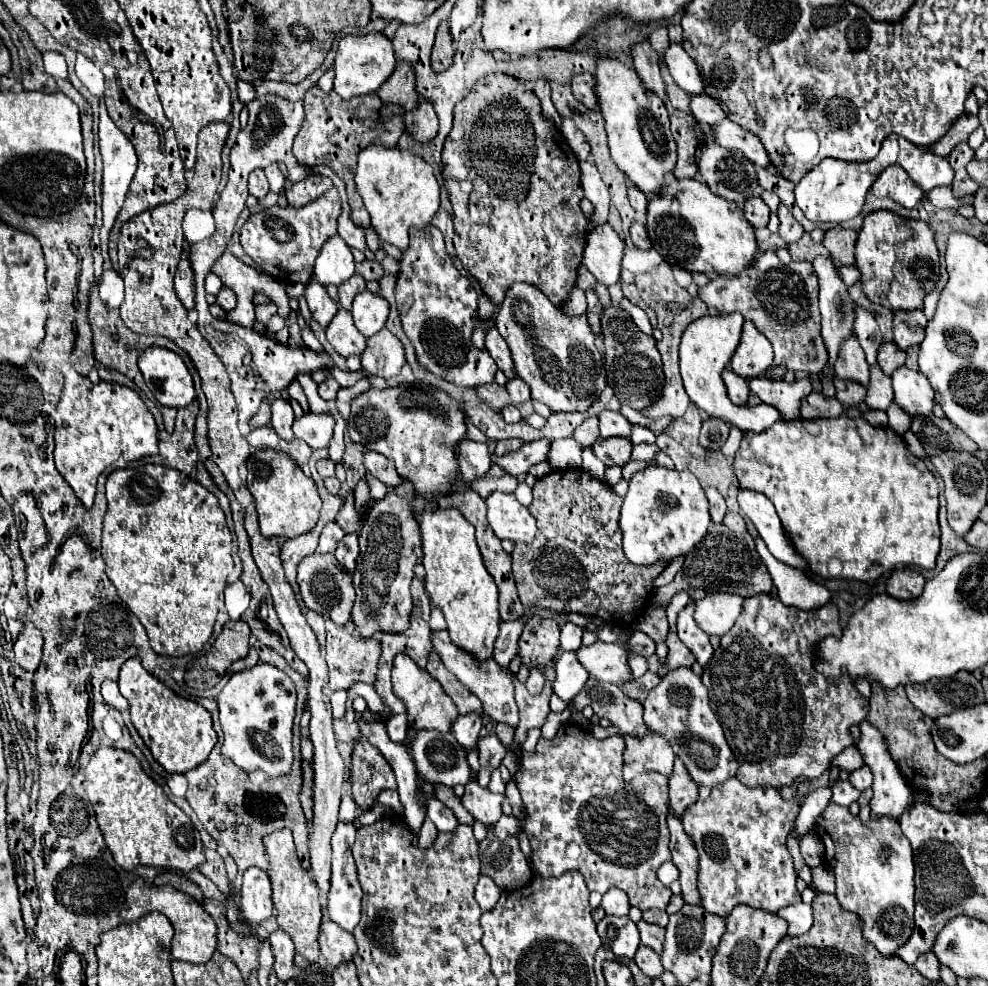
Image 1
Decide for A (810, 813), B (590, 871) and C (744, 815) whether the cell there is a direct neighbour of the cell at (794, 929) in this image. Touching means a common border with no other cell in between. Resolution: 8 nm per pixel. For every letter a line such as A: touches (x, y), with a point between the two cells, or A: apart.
A: apart
B: apart
C: touches (787, 905)

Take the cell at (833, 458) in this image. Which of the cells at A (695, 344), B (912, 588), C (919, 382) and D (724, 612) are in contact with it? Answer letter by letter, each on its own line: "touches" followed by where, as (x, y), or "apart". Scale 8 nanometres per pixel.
A: touches (763, 430)
B: touches (908, 567)
C: apart
D: apart

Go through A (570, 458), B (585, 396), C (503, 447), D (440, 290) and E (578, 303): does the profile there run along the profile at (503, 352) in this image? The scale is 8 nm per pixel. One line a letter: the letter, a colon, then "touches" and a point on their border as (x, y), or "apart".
A: apart
B: touches (509, 349)
C: apart
D: touches (492, 358)
E: apart

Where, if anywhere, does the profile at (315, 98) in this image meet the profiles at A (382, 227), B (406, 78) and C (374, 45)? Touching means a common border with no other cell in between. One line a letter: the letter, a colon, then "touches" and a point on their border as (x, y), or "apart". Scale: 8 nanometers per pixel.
A: touches (364, 207)
B: touches (379, 98)
C: touches (352, 96)

